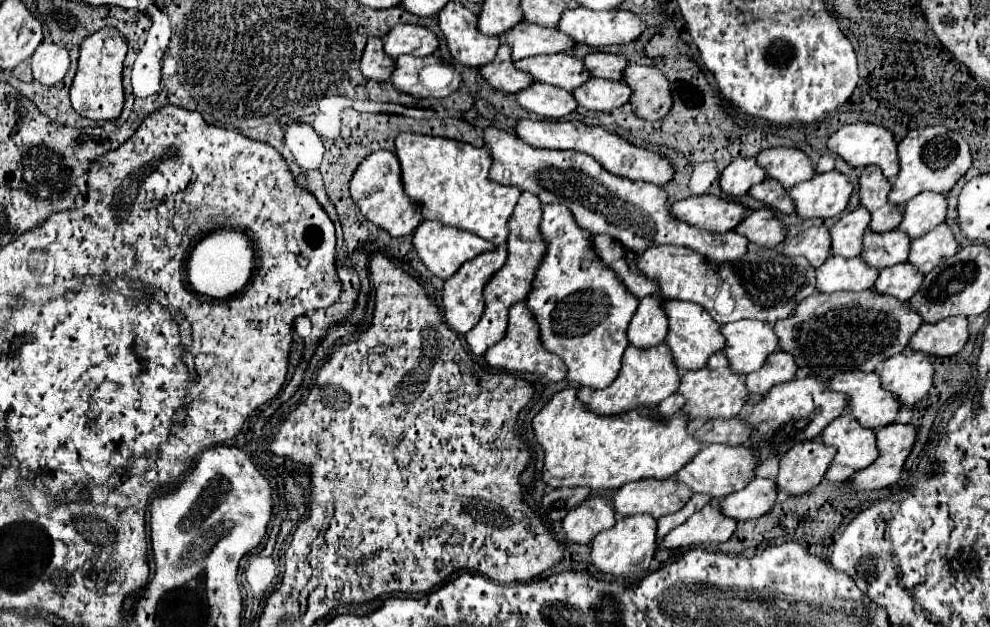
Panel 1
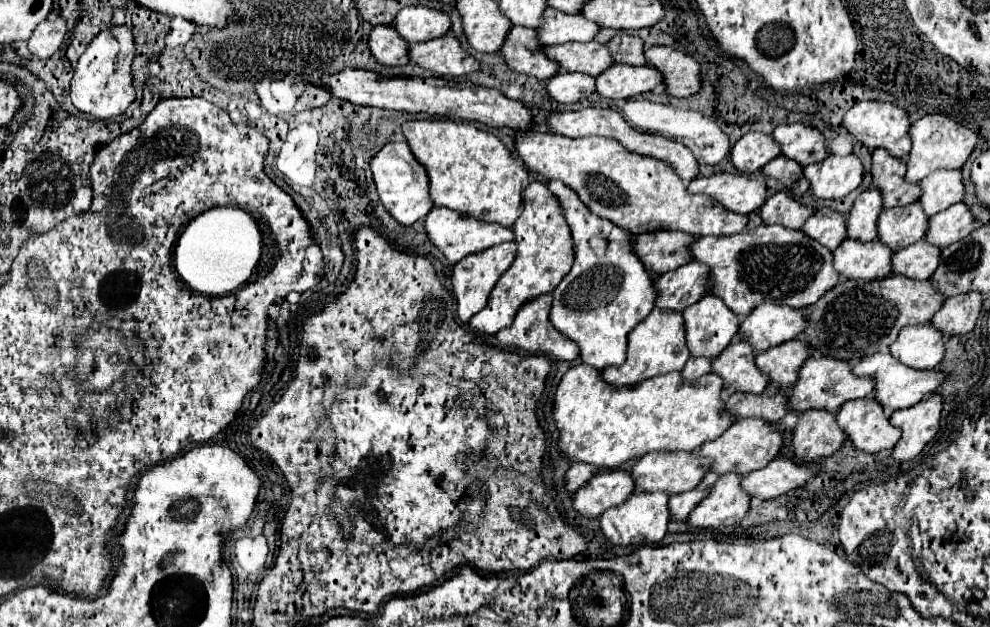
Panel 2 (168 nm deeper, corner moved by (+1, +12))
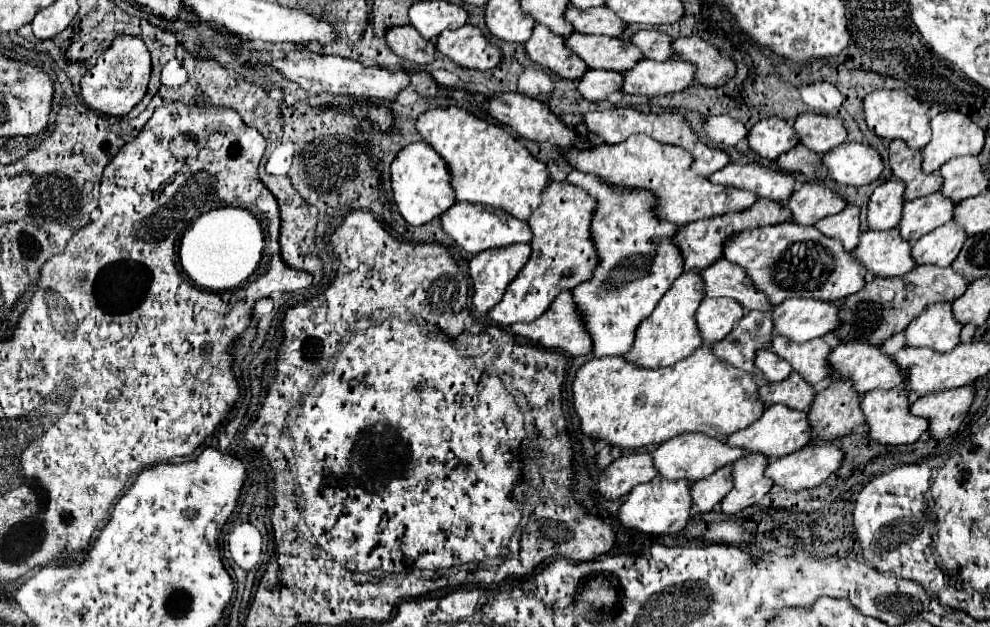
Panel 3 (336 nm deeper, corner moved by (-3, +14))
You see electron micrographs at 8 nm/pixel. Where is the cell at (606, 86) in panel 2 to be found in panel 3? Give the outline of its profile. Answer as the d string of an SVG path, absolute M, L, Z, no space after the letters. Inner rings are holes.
M640 60L634 68L624 72L624 94L644 94L644 96L664 96L670 92L680 92L690 86L694 78L694 66L684 60Z

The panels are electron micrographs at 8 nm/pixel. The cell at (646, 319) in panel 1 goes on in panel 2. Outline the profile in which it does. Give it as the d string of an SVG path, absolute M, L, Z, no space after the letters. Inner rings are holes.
M696 260L658 276L656 278L656 288L658 288L656 306L664 310L682 312L686 306L696 304L702 296L710 294L708 276L710 276L708 266Z

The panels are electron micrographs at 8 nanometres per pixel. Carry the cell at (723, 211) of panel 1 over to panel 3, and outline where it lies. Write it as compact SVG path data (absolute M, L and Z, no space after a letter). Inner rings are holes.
M756 162L752 164L728 164L722 170L708 176L712 184L730 186L738 190L750 190L758 198L774 202L786 202L794 190L794 176L782 170L766 168Z

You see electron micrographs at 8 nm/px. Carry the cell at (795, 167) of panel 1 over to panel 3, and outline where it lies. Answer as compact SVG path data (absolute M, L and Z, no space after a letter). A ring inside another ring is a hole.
M800 114L794 120L794 130L800 138L800 144L820 156L846 140L846 128L838 116Z

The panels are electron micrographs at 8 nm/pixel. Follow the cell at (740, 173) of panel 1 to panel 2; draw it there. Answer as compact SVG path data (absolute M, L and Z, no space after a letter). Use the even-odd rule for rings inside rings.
M748 132L734 144L732 162L742 174L754 174L780 154L782 154L782 148L772 138L772 134Z

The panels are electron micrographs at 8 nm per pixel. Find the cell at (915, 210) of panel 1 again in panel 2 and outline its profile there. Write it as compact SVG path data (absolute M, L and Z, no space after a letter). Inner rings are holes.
M936 170L928 174L922 182L922 196L920 204L926 212L926 216L934 216L948 206L962 202L964 198L964 182L962 182L962 170Z

